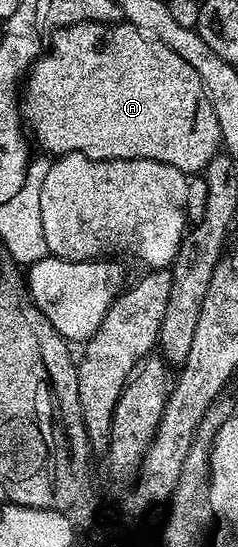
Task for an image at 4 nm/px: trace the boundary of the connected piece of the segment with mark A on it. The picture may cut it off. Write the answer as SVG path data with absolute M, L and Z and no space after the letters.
M95 21L71 23L69 27L61 27L55 32L55 34L53 34L56 35L53 37L53 39L51 36L50 46L47 48L47 50L45 50L44 54L41 55L40 58L32 64L32 69L28 72L26 76L26 82L22 87L22 119L26 124L27 130L30 132L34 143L34 138L36 138L37 145L40 146L42 150L49 151L49 156L52 157L69 155L70 153L77 151L78 153L82 153L91 159L153 159L154 161L162 161L166 165L174 165L174 169L178 169L179 171L183 171L185 173L193 173L192 171L197 171L197 173L203 172L205 168L207 168L207 165L212 160L212 158L215 157L215 155L217 155L221 150L222 140L220 138L220 126L218 125L218 117L214 117L214 109L211 107L211 105L208 104L207 98L205 98L205 96L202 94L202 88L200 85L200 78L198 77L198 73L194 73L194 69L190 69L190 65L186 65L186 61L182 61L182 57L178 57L178 53L174 53L174 49L166 49L166 45L162 45L153 39L147 39L145 35L140 35L138 33L138 29L134 29L126 22L121 21L115 25L109 26L107 28L108 36L106 36L104 40L96 39L99 37L100 31L102 31L101 24Z

